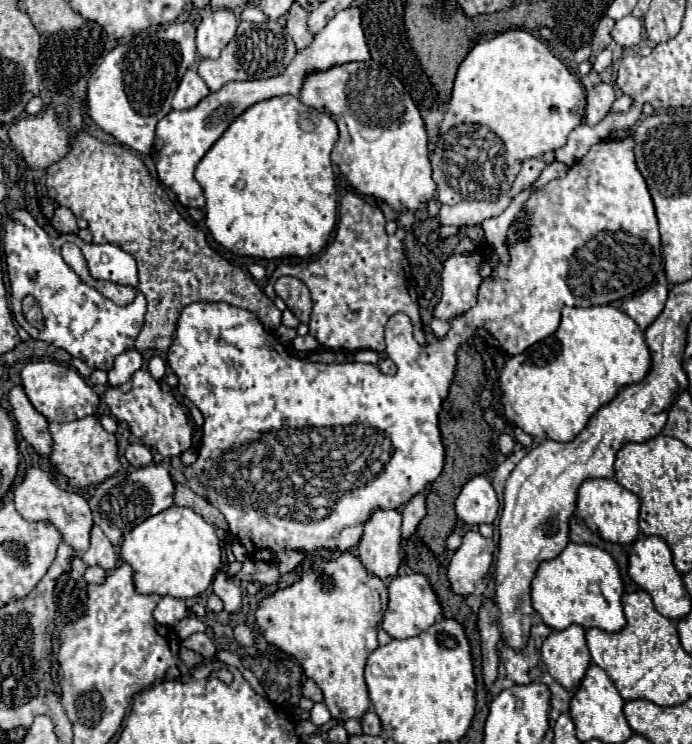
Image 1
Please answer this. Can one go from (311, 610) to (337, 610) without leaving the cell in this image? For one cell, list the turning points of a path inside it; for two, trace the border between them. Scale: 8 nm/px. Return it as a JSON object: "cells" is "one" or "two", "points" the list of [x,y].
{"cells":"one","points":[[324,615]]}

